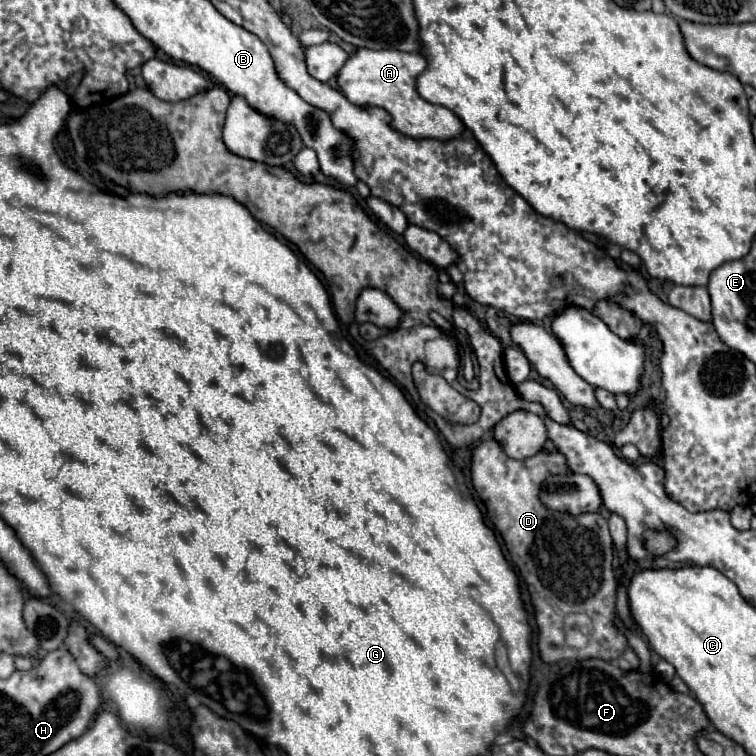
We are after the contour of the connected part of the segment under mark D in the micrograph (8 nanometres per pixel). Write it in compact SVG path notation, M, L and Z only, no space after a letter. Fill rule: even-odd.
M496 440L480 442L472 452L472 484L486 504L494 526L500 530L512 562L520 568L526 580L540 628L538 648L542 660L614 660L624 652L628 642L626 636L612 624L616 576L612 564L614 546L608 532L608 522L598 512L572 516L568 512L550 510L540 502L540 488L550 474L572 474L560 452L546 452L548 450L540 450L536 456L526 460L514 460L506 456ZM570 612L586 614L594 624L590 642L580 650L556 646L556 626L562 626L564 616Z

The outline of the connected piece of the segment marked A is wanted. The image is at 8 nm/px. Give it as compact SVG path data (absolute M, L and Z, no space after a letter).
M356 48L344 66L336 74L336 82L342 94L358 108L384 108L390 114L390 126L406 136L424 138L432 136L438 140L448 140L460 132L462 122L444 106L428 104L420 100L416 92L416 76L424 72L426 60L420 52L400 52L400 50L370 50Z

